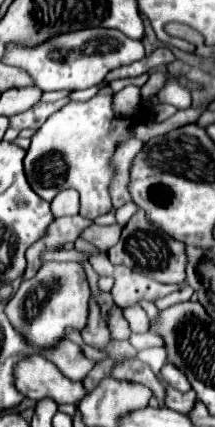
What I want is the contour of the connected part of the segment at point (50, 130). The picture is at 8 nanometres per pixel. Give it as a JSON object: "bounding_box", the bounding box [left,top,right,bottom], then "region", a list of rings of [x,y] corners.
{"bounding_box":[23,92,147,220],"region":[[[99,92],[87,102],[69,102],[31,136],[31,146],[23,160],[25,176],[35,194],[51,202],[59,190],[75,188],[81,194],[81,216],[95,220],[111,210],[109,186],[115,178],[113,154],[115,150],[135,136],[135,128],[147,114],[143,102],[139,102],[131,116],[117,116],[113,110],[113,94]]]}

